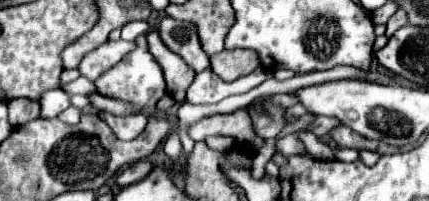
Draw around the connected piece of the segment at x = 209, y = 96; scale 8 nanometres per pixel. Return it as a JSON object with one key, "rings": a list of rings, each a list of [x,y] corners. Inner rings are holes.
{"rings":[[[257,67],[247,77],[239,77],[231,83],[225,83],[211,69],[205,69],[205,71],[197,73],[195,81],[189,85],[187,101],[193,105],[215,103],[215,101],[221,101],[229,95],[241,95],[241,93],[251,91],[253,87],[261,85],[267,77],[271,77],[271,71],[267,71],[265,67]]]}

